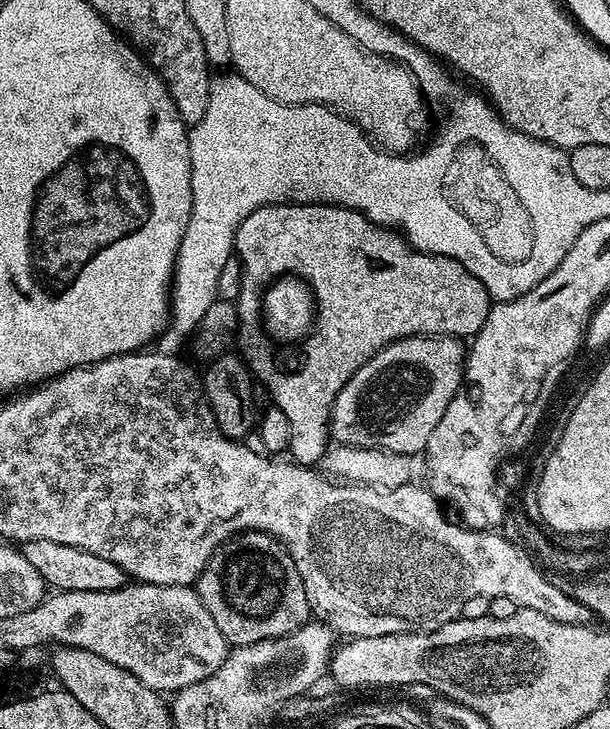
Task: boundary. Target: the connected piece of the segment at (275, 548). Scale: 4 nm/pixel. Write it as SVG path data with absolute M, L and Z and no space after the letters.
M241 532L227 540L210 557L194 587L232 646L285 636L310 620L302 574L283 544L266 532Z

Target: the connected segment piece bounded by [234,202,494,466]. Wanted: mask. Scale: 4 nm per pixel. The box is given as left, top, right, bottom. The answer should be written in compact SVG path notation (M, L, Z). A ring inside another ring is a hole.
M267 204L258 210L254 210L250 214L250 218L246 218L246 222L242 222L242 226L238 226L236 231L235 255L240 257L240 265L246 266L246 262L252 266L260 264L260 270L254 268L254 272L242 268L242 290L236 301L236 310L254 310L254 298L260 290L260 286L270 278L272 272L280 272L282 268L294 268L302 286L306 290L310 290L310 306L314 308L314 312L320 314L320 324L314 332L314 336L310 340L264 340L260 338L260 330L256 324L256 318L242 318L242 314L238 314L240 319L240 330L238 333L238 349L239 355L248 366L249 372L259 383L264 384L266 390L271 396L271 403L278 409L282 410L282 414L286 414L287 420L290 422L290 446L288 452L291 459L295 463L305 466L319 465L320 459L324 457L325 452L330 447L330 421L332 419L332 407L338 398L338 394L342 390L342 386L346 386L346 382L350 382L350 378L354 378L354 374L358 374L358 370L362 370L362 366L366 366L366 362L370 362L370 358L374 358L374 354L378 354L386 346L393 344L395 340L401 340L407 336L421 335L425 330L438 330L441 336L455 336L457 338L471 338L476 335L478 330L482 330L482 326L486 322L489 310L492 309L493 301L488 296L486 286L482 286L482 282L478 282L478 278L474 278L474 274L470 274L470 270L466 270L466 266L462 266L458 262L454 262L454 258L446 258L445 256L431 256L429 252L419 252L417 248L413 248L399 231L391 228L383 228L381 224L376 224L370 218L366 218L362 212L356 211L355 208L345 208L339 204Z

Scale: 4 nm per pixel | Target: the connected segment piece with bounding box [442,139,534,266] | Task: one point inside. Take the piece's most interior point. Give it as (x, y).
(480, 193)

